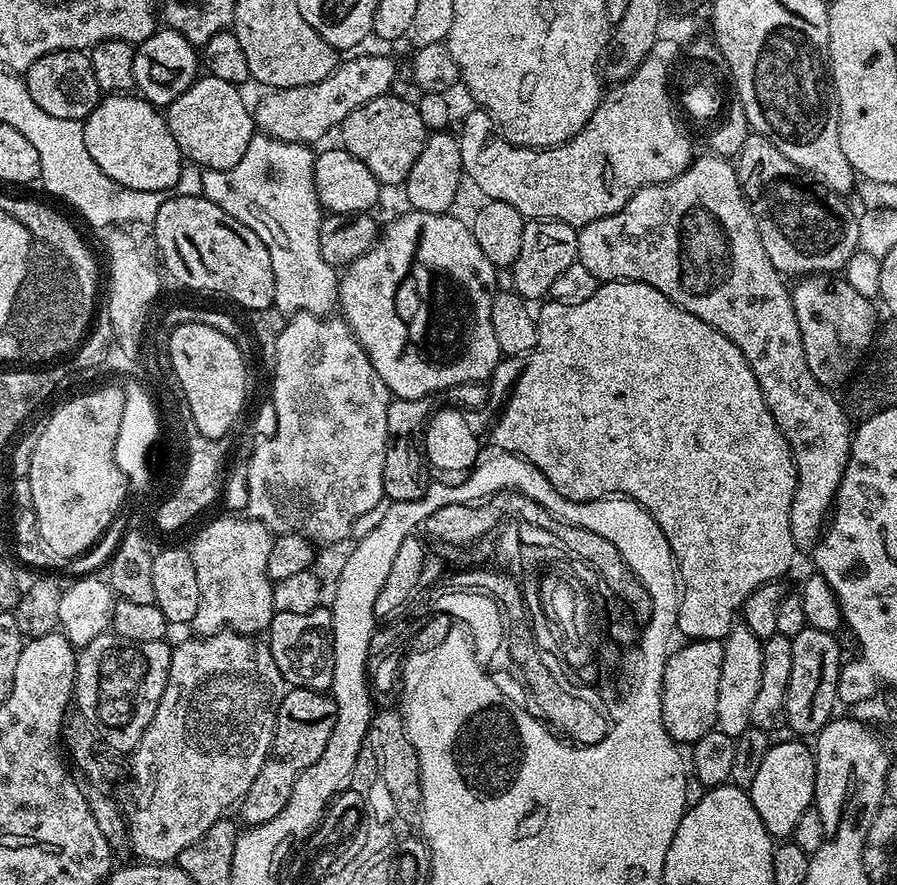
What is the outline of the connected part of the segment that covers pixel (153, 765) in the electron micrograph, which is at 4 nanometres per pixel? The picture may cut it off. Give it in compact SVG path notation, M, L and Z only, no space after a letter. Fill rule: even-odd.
M225 630L215 632L213 636L191 639L184 640L180 645L172 648L172 661L168 671L166 690L158 702L158 710L154 710L154 718L150 722L150 726L144 731L138 746L130 756L132 759L132 785L128 788L128 808L126 806L129 842L131 851L136 856L140 855L137 857L141 861L154 864L167 864L175 861L182 854L182 850L186 850L186 846L198 842L198 838L202 838L202 834L206 834L206 830L210 830L210 826L214 826L214 822L222 819L227 813L224 811L231 804L233 807L239 805L243 800L245 794L250 790L254 778L258 778L258 770L262 770L268 757L268 751L272 749L278 706L282 706L282 698L288 693L290 687L282 678L267 643L255 635Z

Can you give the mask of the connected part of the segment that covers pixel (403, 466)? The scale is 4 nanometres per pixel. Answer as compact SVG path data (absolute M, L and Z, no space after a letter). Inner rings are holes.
M393 398L386 410L386 430L389 437L386 466L382 466L382 486L389 501L414 502L428 493L430 481L429 469L424 458L424 425L434 411L432 403L433 401L428 398L423 400Z

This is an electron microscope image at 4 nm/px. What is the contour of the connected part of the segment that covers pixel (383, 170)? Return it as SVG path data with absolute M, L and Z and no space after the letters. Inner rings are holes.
M396 95L379 96L374 102L366 102L366 106L358 106L358 110L346 114L338 129L342 147L354 154L382 186L403 185L430 135L417 105Z

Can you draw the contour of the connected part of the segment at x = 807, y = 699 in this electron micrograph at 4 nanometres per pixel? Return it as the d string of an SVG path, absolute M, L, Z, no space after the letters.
M803 628L796 636L792 637L792 658L790 665L790 686L786 686L786 706L784 707L784 718L787 727L792 727L797 737L812 738L817 732L827 726L828 721L833 719L835 708L838 708L836 691L840 681L840 670L842 659L840 660L840 644L837 637L826 630L817 628Z

